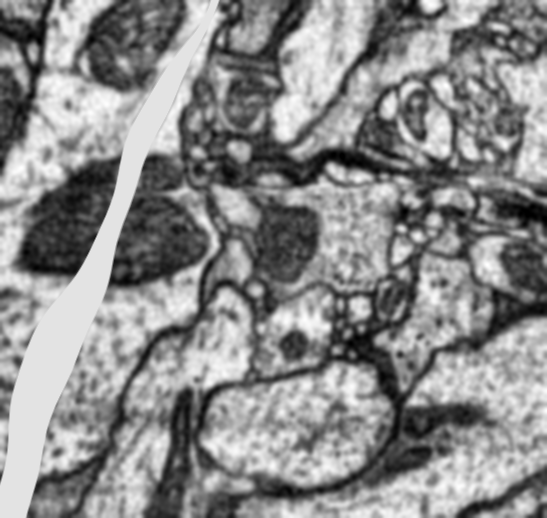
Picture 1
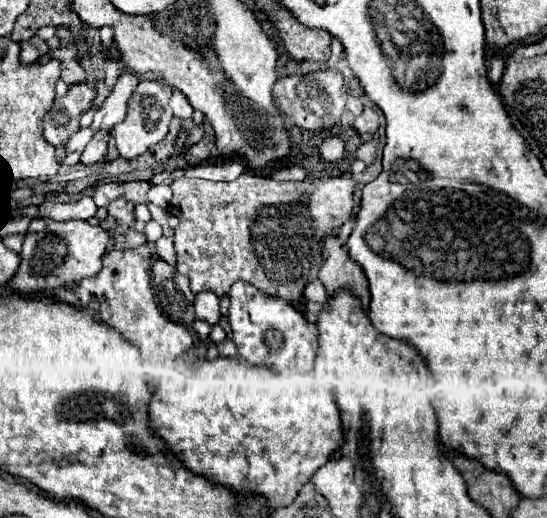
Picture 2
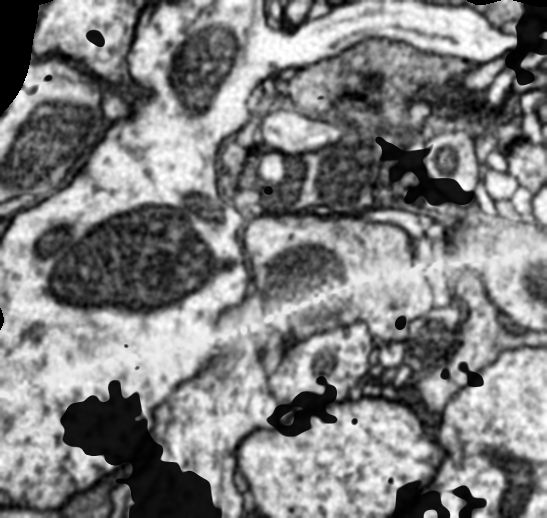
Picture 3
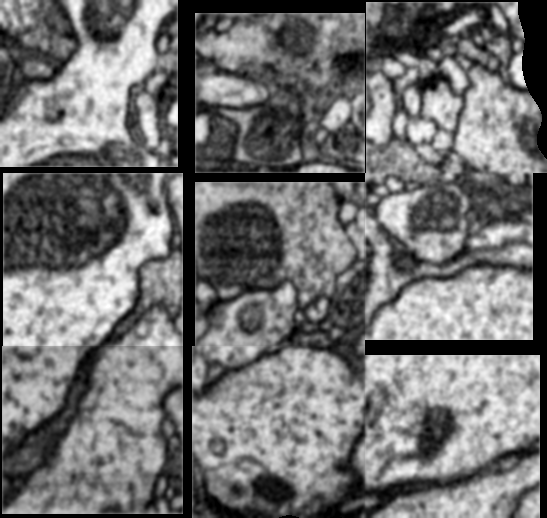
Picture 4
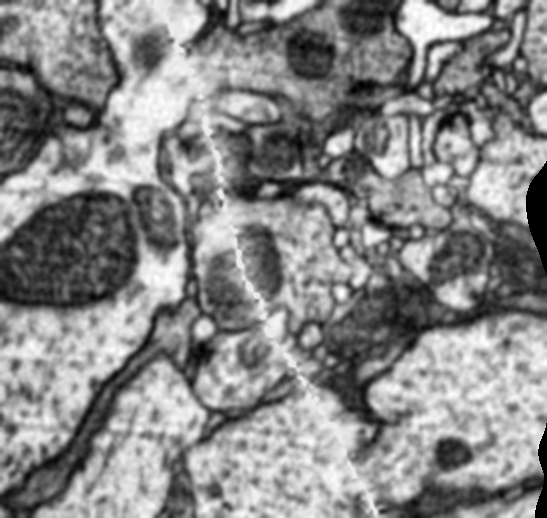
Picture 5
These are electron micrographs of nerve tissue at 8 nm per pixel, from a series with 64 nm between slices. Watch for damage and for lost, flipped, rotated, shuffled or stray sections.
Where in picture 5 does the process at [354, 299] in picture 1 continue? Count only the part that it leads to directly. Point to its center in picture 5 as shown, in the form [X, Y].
[311, 336]

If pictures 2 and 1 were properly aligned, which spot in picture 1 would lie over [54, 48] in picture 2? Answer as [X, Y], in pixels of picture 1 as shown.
[507, 50]

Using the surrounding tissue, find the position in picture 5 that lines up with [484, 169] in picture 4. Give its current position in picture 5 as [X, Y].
[497, 212]

